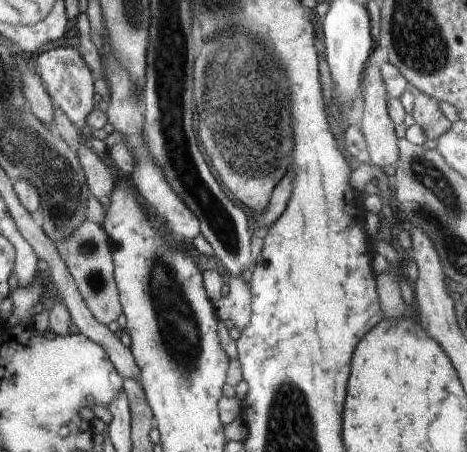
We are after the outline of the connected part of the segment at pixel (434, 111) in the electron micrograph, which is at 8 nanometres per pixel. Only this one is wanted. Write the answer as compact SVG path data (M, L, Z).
M424 92L415 96L411 115L415 124L425 132L427 140L435 140L451 128L451 121L439 110L439 101Z

